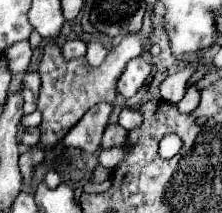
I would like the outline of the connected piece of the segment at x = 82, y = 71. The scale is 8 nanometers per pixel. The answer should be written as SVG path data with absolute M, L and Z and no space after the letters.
M144 32L128 34L124 40L110 50L106 60L98 68L90 68L90 64L84 58L64 60L60 46L56 42L48 42L44 46L44 58L40 62L40 76L42 76L42 88L40 88L40 100L38 108L42 108L42 124L40 124L40 142L30 148L30 152L20 154L20 172L24 176L24 184L30 184L34 178L34 168L44 162L44 146L52 146L60 142L68 130L96 104L100 102L114 102L116 98L116 82L124 72L124 66L142 54L144 46Z

